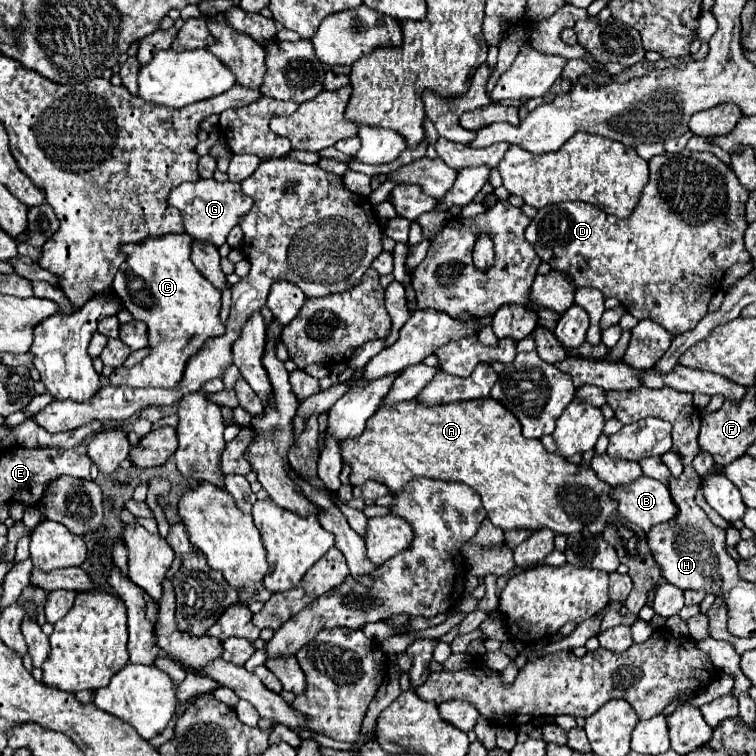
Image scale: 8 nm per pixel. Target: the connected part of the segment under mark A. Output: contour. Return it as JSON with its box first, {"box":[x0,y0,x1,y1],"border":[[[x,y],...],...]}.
{"box":[340,400,616,534],"border":[[[404,400],[394,406],[380,406],[368,420],[362,436],[340,442],[342,462],[350,466],[350,484],[360,486],[366,480],[382,482],[390,492],[400,492],[412,478],[426,476],[434,480],[462,482],[480,494],[482,506],[490,522],[502,530],[540,530],[550,528],[556,534],[572,534],[584,526],[590,532],[600,534],[606,526],[608,514],[616,512],[616,502],[608,496],[610,484],[604,484],[592,468],[572,464],[558,454],[544,450],[540,440],[526,440],[522,436],[520,422],[498,400],[464,400],[464,404],[436,404],[436,408],[424,408],[418,400]]]}

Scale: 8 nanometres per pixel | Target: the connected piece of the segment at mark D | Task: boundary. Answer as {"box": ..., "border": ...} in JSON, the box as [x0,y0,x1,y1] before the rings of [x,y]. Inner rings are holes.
{"box":[526,152,750,336],"border":[[[666,152],[654,156],[648,164],[650,182],[628,218],[616,218],[586,202],[562,202],[538,210],[526,228],[526,240],[544,262],[570,274],[574,286],[594,286],[606,298],[612,296],[620,300],[638,320],[656,320],[678,336],[694,328],[706,316],[708,302],[722,288],[726,270],[736,262],[750,262],[750,254],[744,248],[744,232],[748,228],[744,208],[750,192],[712,152],[694,152],[690,156]],[[556,250],[564,254],[560,256]]]}

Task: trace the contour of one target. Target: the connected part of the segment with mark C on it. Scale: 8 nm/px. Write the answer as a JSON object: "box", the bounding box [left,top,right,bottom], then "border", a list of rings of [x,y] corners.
{"box":[110,234,226,388],"border":[[[168,234],[162,238],[146,238],[138,244],[126,244],[126,262],[120,266],[116,278],[114,278],[114,292],[124,302],[124,308],[132,314],[132,318],[144,322],[144,324],[178,324],[178,332],[174,330],[152,330],[150,332],[150,354],[136,364],[134,368],[116,368],[110,376],[112,386],[130,386],[130,388],[174,388],[184,376],[186,362],[190,356],[194,356],[206,340],[222,336],[226,326],[220,322],[220,290],[214,288],[190,260],[190,242],[192,238],[188,234]]]}

